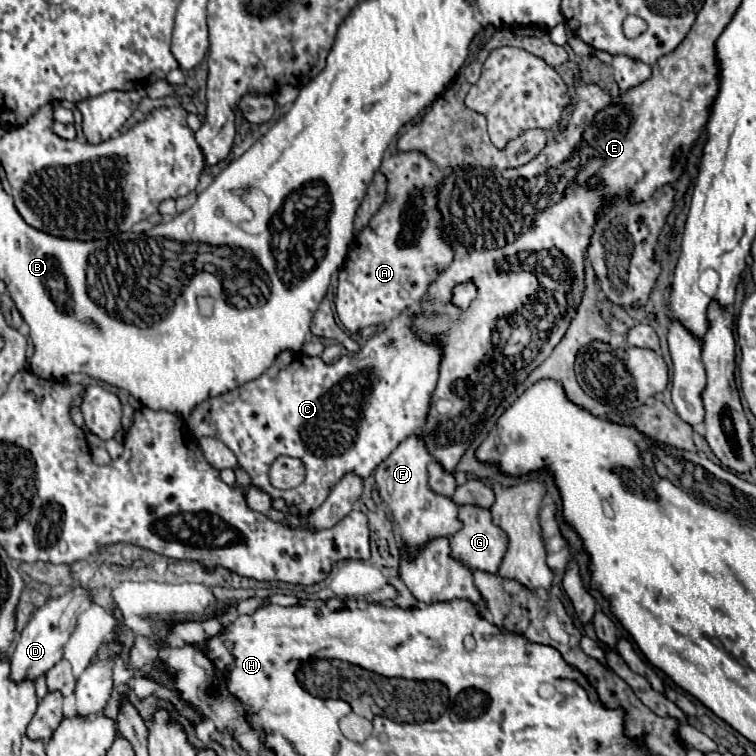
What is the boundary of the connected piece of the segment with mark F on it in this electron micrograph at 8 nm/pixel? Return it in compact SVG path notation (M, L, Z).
M407 437L401 445L375 469L375 483L383 503L389 505L389 521L395 523L395 537L401 541L409 559L415 559L421 549L437 539L451 537L461 529L461 521L457 519L457 505L441 495L435 495L427 487L427 463L431 455L427 453L423 441L419 437Z

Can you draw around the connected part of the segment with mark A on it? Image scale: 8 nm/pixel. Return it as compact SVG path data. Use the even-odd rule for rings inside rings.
M395 153L383 159L381 173L387 177L387 203L371 223L355 237L339 273L335 311L351 335L369 325L387 325L401 313L419 307L427 285L449 267L453 249L441 235L437 211L437 185L445 177L421 153Z

